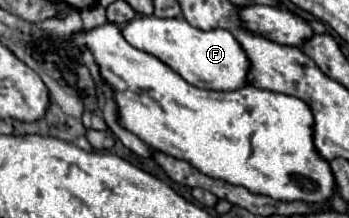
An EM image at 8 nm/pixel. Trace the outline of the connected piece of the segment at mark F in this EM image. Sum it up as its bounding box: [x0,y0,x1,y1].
[122,16,250,92]

